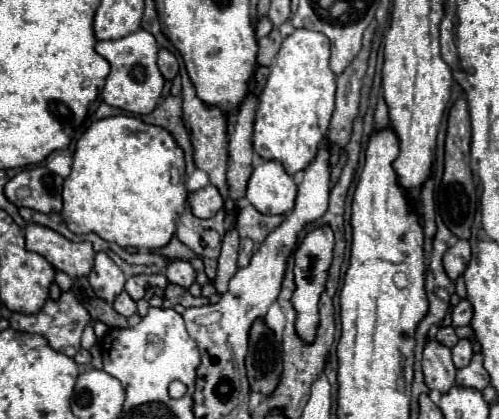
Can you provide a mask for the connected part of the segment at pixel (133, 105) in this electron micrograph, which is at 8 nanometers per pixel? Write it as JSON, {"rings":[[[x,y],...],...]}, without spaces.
{"rings":[[[137,30],[119,40],[103,40],[103,42],[99,40],[95,50],[111,64],[111,74],[107,76],[105,88],[101,92],[103,100],[109,106],[121,108],[137,116],[149,114],[157,106],[157,100],[165,84],[165,78],[161,76],[157,68],[157,50],[159,48],[157,48],[153,34],[147,30]]]}

